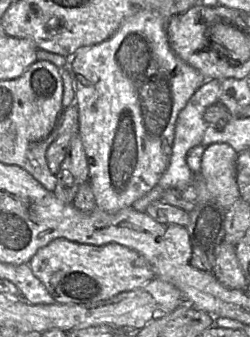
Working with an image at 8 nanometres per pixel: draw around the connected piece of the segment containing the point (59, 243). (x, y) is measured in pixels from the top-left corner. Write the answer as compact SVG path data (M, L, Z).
M57 238L39 249L28 265L55 302L60 304L96 304L140 288L156 278L142 255L115 243L95 246Z

